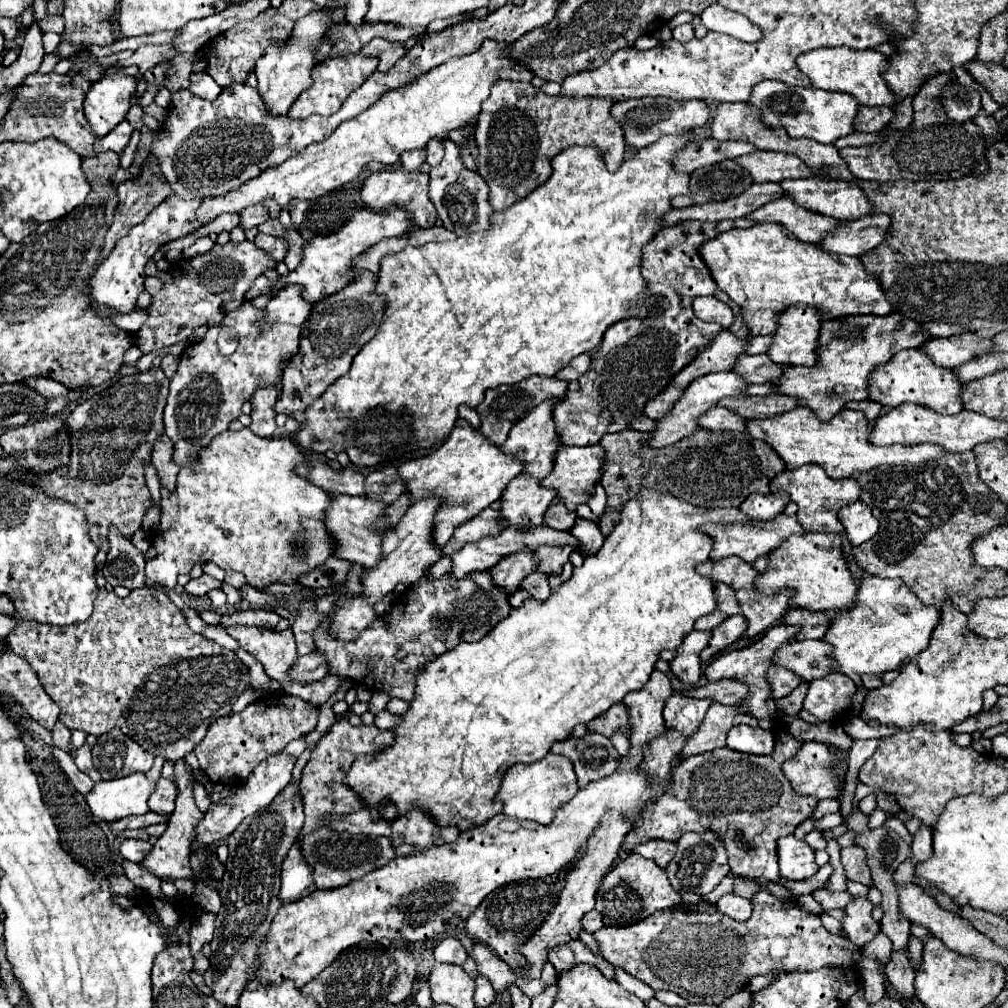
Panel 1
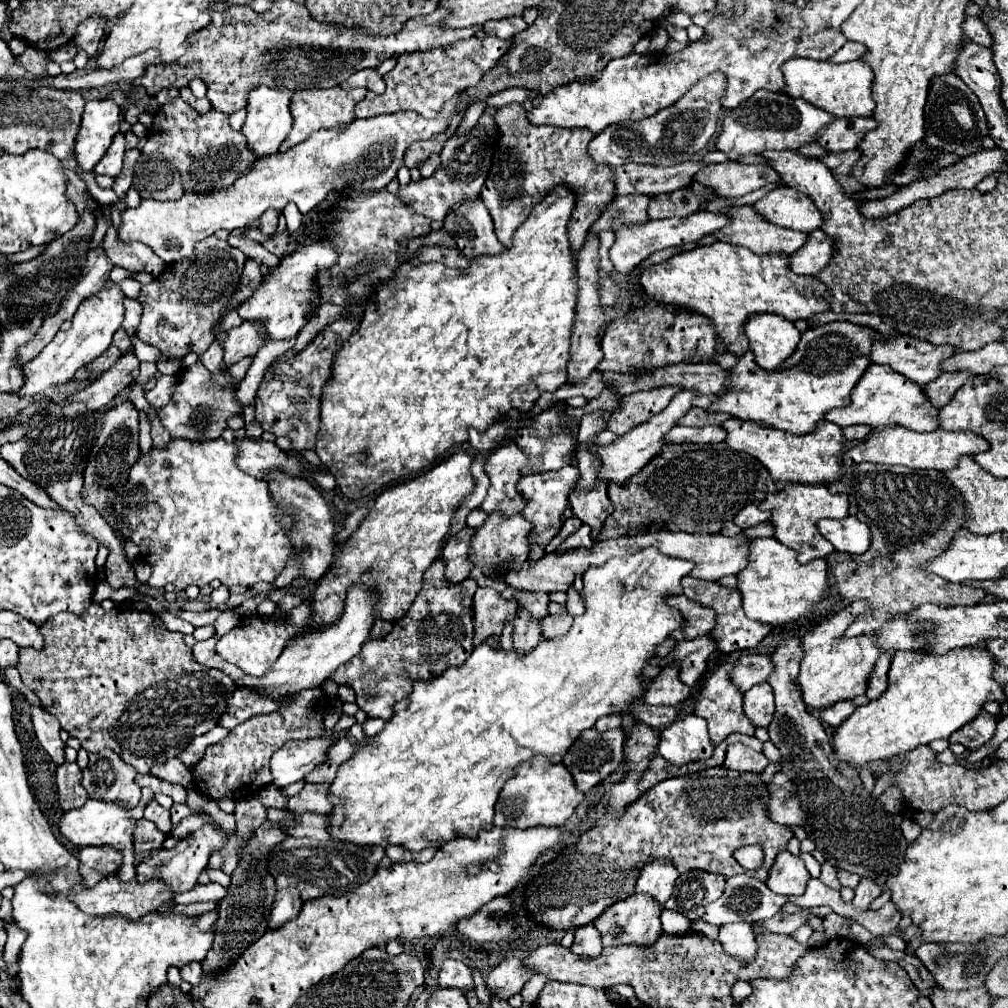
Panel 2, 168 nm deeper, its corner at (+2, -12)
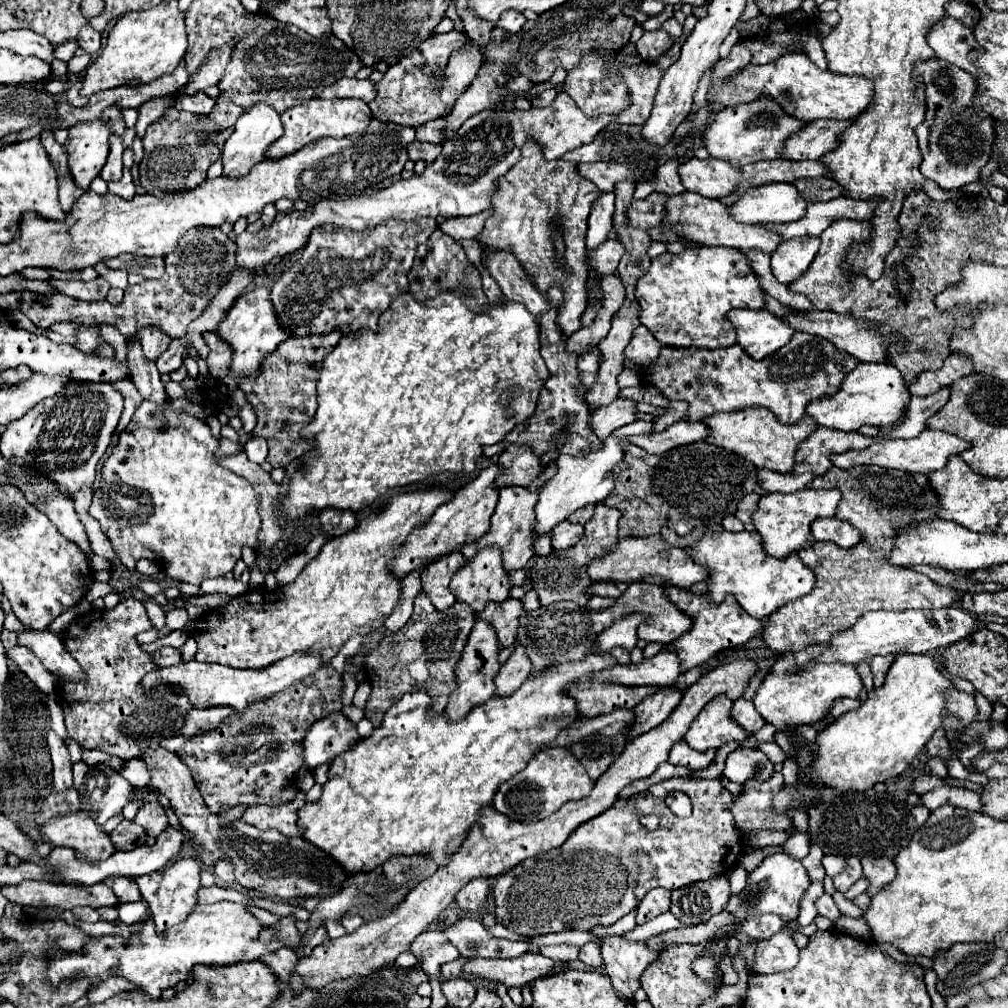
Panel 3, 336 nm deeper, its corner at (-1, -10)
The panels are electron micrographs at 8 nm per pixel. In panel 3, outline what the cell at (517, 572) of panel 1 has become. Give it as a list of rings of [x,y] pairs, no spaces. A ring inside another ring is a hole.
[[[476,619],[476,625],[468,637],[464,651],[462,651],[462,659],[458,661],[458,667],[456,667],[456,683],[458,685],[452,691],[448,705],[444,709],[448,719],[462,721],[462,717],[466,717],[474,707],[486,703],[486,699],[490,699],[494,695],[494,677],[500,669],[496,649],[498,649],[498,643],[496,643],[494,629],[488,623],[484,623],[482,619]]]

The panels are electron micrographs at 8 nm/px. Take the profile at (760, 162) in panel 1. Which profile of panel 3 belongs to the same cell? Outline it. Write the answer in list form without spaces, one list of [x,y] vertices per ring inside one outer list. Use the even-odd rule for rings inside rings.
[[[690,159],[678,167],[678,175],[686,191],[694,191],[710,199],[730,195],[742,177],[740,169],[720,159]]]

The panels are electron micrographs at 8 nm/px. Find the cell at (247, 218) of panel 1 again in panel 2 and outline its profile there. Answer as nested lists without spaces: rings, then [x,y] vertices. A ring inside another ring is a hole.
[[[275,209],[265,211],[265,213],[259,217],[259,231],[265,233],[265,235],[275,233],[275,231],[277,231],[277,217],[279,217],[279,211],[275,211]]]

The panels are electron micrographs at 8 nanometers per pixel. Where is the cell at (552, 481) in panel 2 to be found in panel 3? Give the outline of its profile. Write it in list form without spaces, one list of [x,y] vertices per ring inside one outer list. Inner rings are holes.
[[[506,487],[500,489],[500,499],[498,499],[498,507],[492,515],[490,521],[490,531],[486,535],[482,535],[482,539],[476,539],[476,551],[486,549],[486,547],[498,547],[502,553],[502,565],[506,567],[506,571],[512,569],[522,569],[532,557],[532,543],[538,539],[534,535],[534,505],[538,501],[538,493],[532,493],[524,487]]]

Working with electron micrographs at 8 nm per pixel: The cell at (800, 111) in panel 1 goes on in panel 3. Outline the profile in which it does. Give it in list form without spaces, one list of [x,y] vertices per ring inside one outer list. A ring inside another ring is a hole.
[[[756,99],[746,105],[726,107],[710,123],[704,135],[704,147],[710,157],[728,161],[732,167],[744,167],[762,159],[778,159],[784,141],[804,127],[802,121],[784,113],[784,109],[774,103],[774,99]]]

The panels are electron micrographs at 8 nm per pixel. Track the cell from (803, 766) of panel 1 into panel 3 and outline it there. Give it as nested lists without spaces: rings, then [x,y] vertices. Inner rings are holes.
[[[774,773],[768,781],[748,779],[742,787],[742,795],[730,807],[738,831],[752,833],[756,829],[788,829],[792,825],[788,815],[776,815],[770,809],[772,797],[784,787],[782,773]]]

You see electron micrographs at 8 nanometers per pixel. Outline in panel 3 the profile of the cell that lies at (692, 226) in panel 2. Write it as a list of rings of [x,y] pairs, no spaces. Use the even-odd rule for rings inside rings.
[[[606,241],[590,255],[590,263],[594,263],[594,271],[600,275],[610,275],[616,271],[620,257],[624,255],[624,245],[618,241]]]

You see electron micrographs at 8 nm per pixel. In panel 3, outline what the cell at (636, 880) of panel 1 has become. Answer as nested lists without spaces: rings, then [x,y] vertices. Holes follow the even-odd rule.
[[[618,935],[610,937],[602,945],[604,971],[610,975],[614,989],[634,1003],[634,993],[640,989],[640,975],[656,955],[646,943],[630,943]]]

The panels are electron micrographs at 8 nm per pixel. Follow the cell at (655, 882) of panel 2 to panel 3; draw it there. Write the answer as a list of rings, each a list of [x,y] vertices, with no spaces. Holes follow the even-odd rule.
[[[652,889],[650,895],[646,895],[640,901],[638,909],[636,909],[636,913],[638,913],[636,915],[636,923],[644,925],[646,921],[666,913],[668,909],[670,909],[670,891],[666,891],[666,889]]]

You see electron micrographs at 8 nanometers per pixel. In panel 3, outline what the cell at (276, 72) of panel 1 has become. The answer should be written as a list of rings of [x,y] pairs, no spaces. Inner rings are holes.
[[[254,105],[250,111],[242,113],[240,119],[236,121],[234,133],[228,137],[228,141],[224,143],[224,151],[222,151],[222,167],[224,167],[224,175],[230,179],[242,177],[246,175],[256,163],[260,163],[264,159],[264,151],[282,137],[284,127],[280,123],[280,115],[270,107],[270,105]]]

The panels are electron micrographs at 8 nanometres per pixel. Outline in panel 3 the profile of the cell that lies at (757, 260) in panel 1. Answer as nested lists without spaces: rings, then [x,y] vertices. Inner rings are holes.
[[[698,247],[678,255],[662,253],[652,259],[650,269],[638,279],[636,287],[640,325],[662,345],[702,349],[734,345],[736,331],[724,315],[734,307],[762,309],[766,295],[748,259],[734,247]]]

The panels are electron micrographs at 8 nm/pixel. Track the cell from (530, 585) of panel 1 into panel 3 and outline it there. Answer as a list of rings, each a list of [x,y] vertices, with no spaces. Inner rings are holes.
[[[516,647],[516,651],[512,653],[512,657],[502,665],[502,671],[498,671],[498,675],[494,677],[494,685],[496,685],[496,697],[506,697],[512,695],[530,675],[532,671],[532,663],[524,651],[524,647]]]

